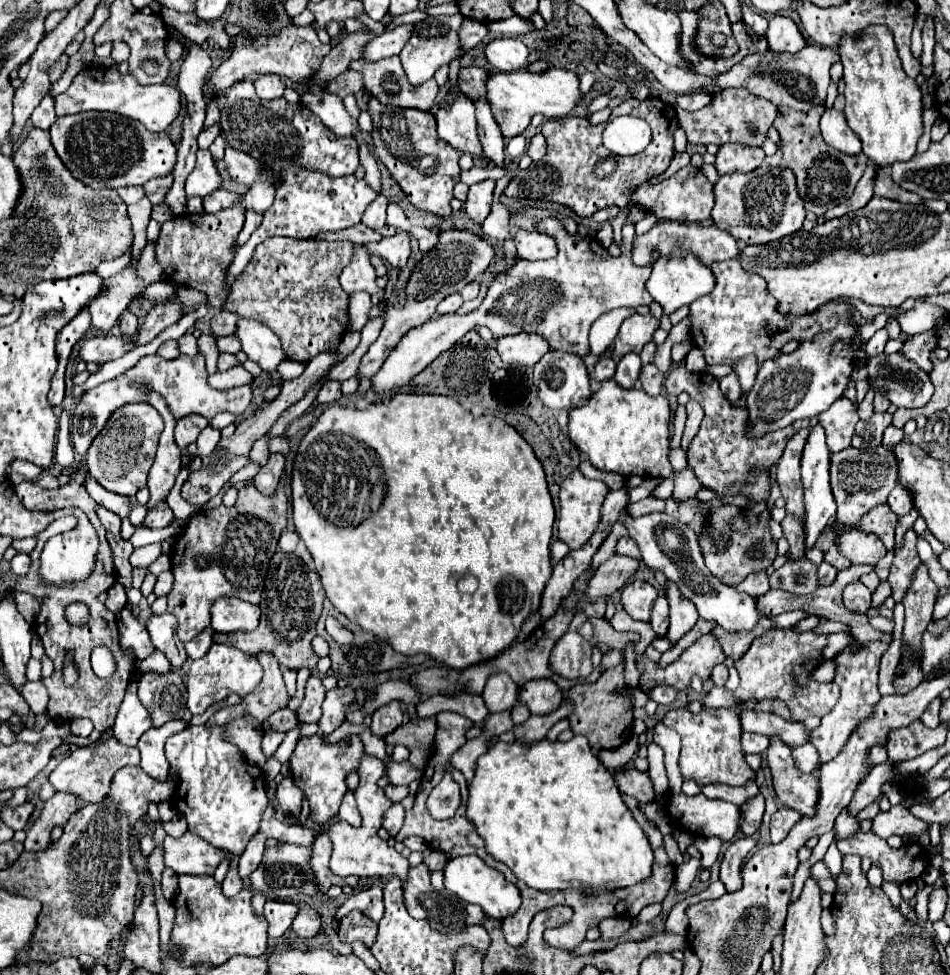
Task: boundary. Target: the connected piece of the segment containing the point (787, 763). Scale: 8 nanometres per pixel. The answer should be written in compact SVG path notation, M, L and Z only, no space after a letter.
M771 737L767 749L767 765L773 775L773 789L777 799L803 815L815 813L815 801L819 797L817 777L805 775L791 761L789 745L783 745L779 737Z

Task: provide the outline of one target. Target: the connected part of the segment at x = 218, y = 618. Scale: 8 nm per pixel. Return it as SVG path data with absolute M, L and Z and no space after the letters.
M221 597L211 607L211 627L219 633L253 631L259 625L259 607L235 597Z

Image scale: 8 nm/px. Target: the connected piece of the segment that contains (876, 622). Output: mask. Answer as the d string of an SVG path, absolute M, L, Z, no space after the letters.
M880 615L871 617L869 619L869 623L875 629L878 629L886 633L891 633L891 629L894 629L893 620L887 619Z

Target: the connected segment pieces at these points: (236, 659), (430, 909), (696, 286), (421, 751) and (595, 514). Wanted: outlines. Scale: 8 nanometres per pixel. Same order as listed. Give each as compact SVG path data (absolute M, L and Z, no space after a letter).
M213 643L211 649L207 651L207 655L191 661L191 669L189 669L189 677L187 677L187 691L189 691L187 707L193 715L197 715L197 713L203 713L215 701L221 701L231 693L245 697L247 693L251 693L257 687L261 677L263 677L263 669L255 657L251 657L231 645Z
M425 865L411 867L407 885L403 887L403 895L405 895L405 905L407 905L407 911L411 913L411 917L429 921L431 927L439 933L459 933L469 925L483 925L483 921L487 919L487 915L483 915L479 905L459 901L459 897L455 897L451 891L445 891L445 889L435 891L429 883L429 871Z
M673 249L667 257L659 257L659 261L653 265L653 273L647 281L647 291L663 307L660 328L669 332L672 328L669 313L673 313L675 309L679 309L683 305L691 305L699 297L705 297L707 293L711 293L713 287L715 287L715 275L713 275L711 267L703 265L703 261L699 263L699 257L695 257L693 253L687 253L683 249Z
M429 717L429 719L413 719L413 721L407 721L405 725L401 725L399 729L395 729L393 733L389 733L387 737L383 737L383 741L389 745L389 747L395 747L395 745L405 745L411 755L409 755L409 763L423 771L425 769L425 755L433 743L433 737L435 737L435 719Z
M573 471L563 483L561 483L561 493L559 493L559 503L561 503L561 517L559 517L559 539L563 539L569 549L579 549L597 529L599 521L599 509L609 493L609 487L603 481L591 481L587 479L581 471Z

